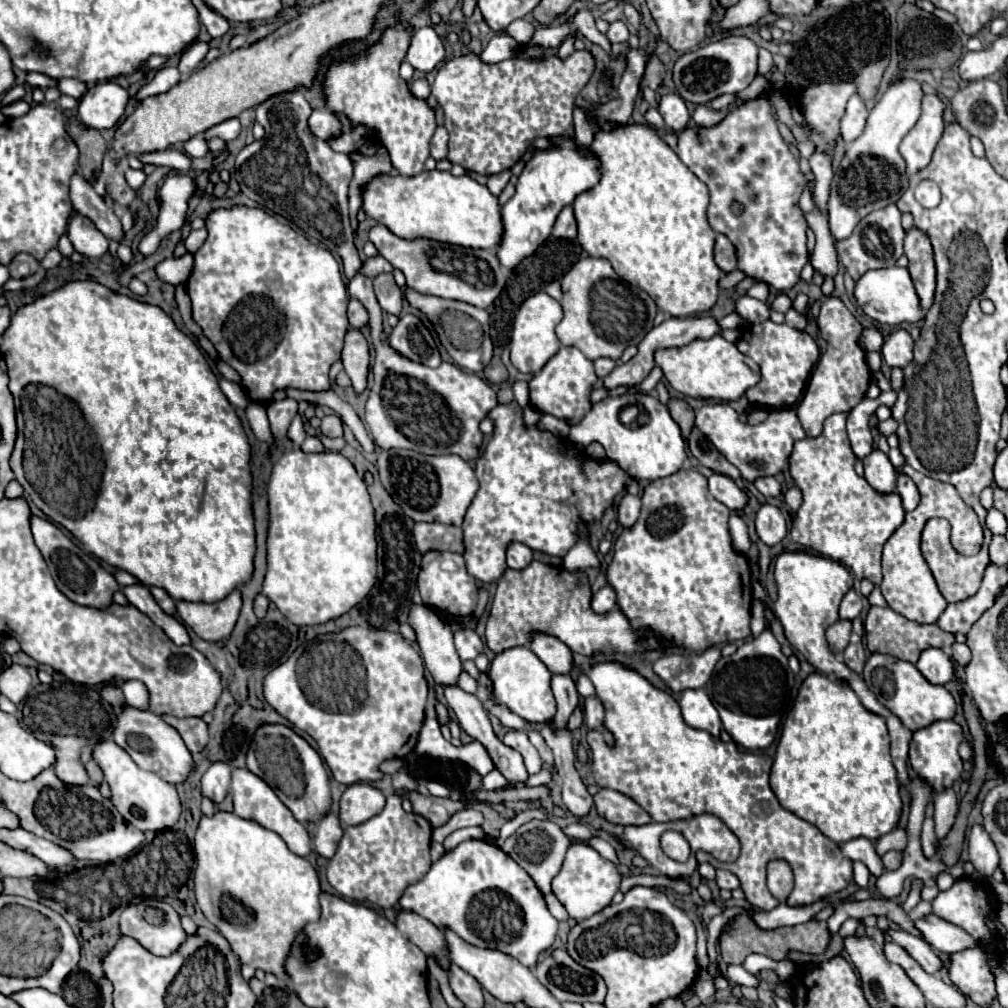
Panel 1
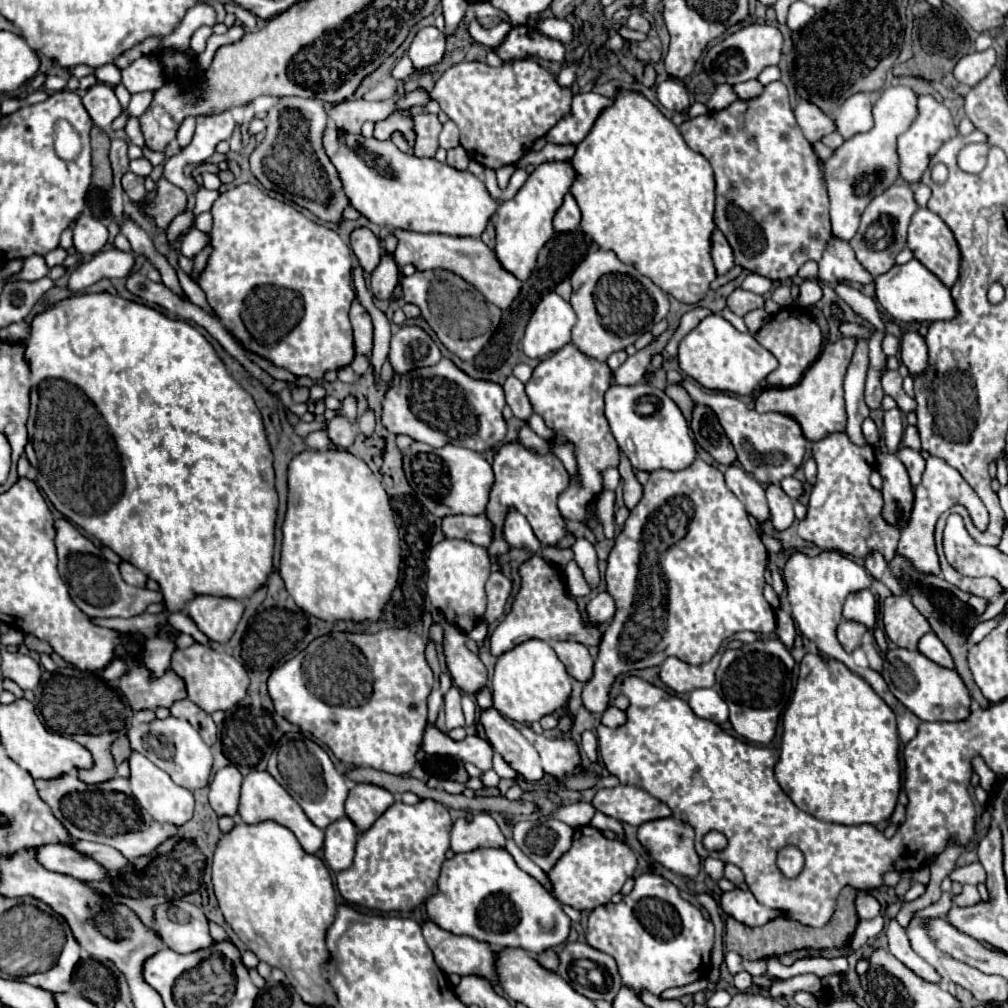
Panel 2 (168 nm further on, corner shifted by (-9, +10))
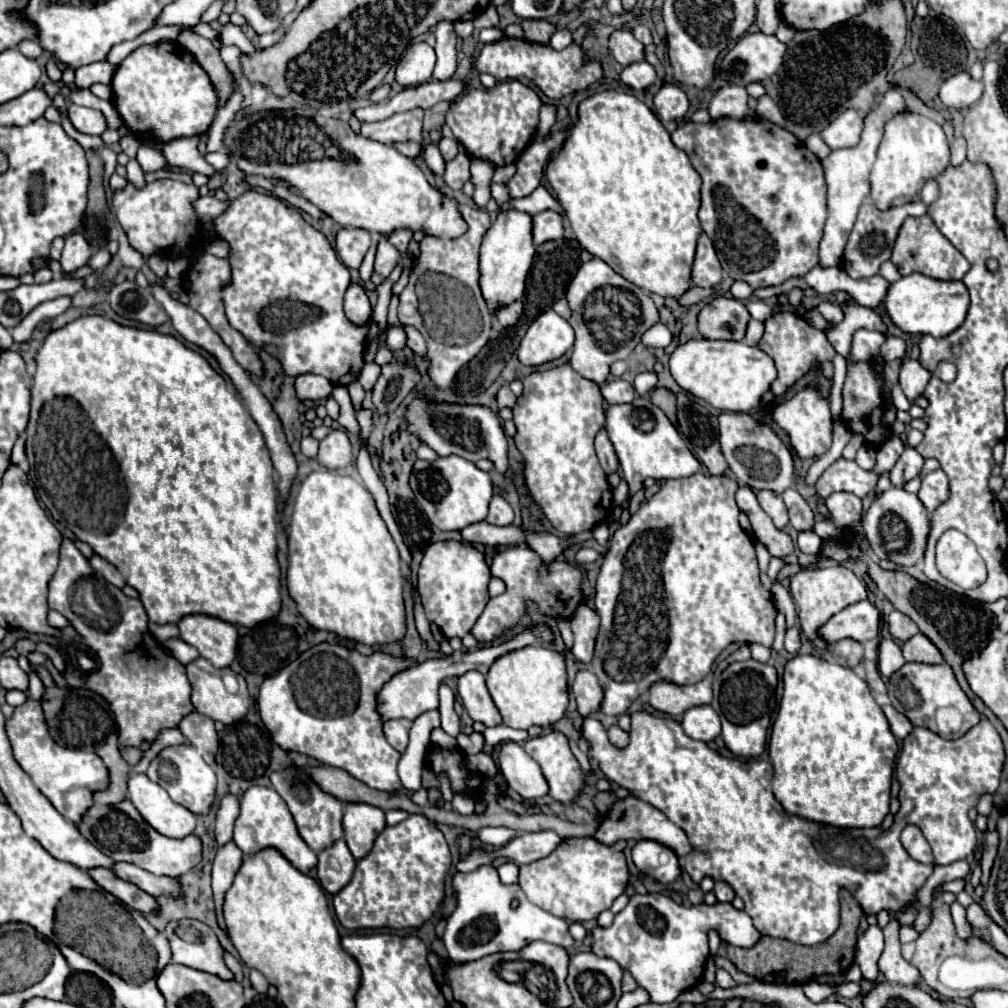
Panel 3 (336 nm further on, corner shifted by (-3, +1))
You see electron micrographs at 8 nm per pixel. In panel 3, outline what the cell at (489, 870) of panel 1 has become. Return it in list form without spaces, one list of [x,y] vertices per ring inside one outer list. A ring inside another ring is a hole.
[[[493,865],[479,867],[471,873],[459,871],[451,877],[451,885],[457,897],[457,905],[451,917],[447,919],[443,943],[449,953],[449,959],[455,963],[467,963],[503,951],[519,951],[521,947],[527,947],[533,941],[547,941],[565,949],[573,945],[573,937],[567,931],[569,923],[533,905],[517,883],[501,883],[499,873]],[[513,901],[517,901],[519,905],[513,907]]]

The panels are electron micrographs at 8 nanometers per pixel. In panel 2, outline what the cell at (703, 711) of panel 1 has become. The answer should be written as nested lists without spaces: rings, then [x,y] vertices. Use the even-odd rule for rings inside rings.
[[[713,688],[693,690],[689,696],[689,706],[699,718],[711,720],[715,724],[723,724],[729,716],[727,704],[723,702],[723,698],[719,698],[719,694]]]

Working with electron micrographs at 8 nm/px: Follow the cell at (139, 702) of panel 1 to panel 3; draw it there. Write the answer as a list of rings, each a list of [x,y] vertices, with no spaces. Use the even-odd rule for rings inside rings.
[[[163,729],[163,731],[159,731],[159,735],[157,735],[157,739],[155,739],[155,743],[151,743],[151,747],[149,750],[143,753],[143,756],[139,763],[135,765],[135,767],[131,767],[131,771],[129,771],[129,775],[135,775],[135,773],[145,773],[149,763],[161,751],[161,749],[165,749],[165,747],[169,747],[169,745],[177,745],[177,743],[183,743],[185,741],[185,737],[177,731],[177,729]]]

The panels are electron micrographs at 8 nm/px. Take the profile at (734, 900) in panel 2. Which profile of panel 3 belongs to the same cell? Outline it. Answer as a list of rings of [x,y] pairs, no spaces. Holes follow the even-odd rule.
[[[635,893],[629,897],[627,907],[615,915],[613,925],[595,925],[591,929],[593,953],[615,959],[621,969],[629,969],[637,985],[649,993],[653,1003],[671,1003],[679,993],[699,983],[703,961],[707,961],[709,955],[707,933],[710,930],[717,931],[722,941],[737,947],[753,947],[761,937],[753,927],[751,917],[731,903],[683,907],[663,893]]]

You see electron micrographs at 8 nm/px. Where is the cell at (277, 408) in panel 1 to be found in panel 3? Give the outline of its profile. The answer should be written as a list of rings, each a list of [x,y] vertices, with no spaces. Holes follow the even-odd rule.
[[[299,375],[295,379],[295,391],[297,391],[297,399],[307,401],[307,399],[327,399],[333,391],[333,385],[329,379],[321,377],[321,375]]]

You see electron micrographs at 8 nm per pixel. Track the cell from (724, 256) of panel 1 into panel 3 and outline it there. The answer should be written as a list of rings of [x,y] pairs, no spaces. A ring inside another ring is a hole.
[[[703,233],[697,243],[697,253],[695,253],[695,263],[693,263],[693,275],[691,283],[695,287],[713,287],[721,283],[721,263],[717,259],[717,253],[713,249],[711,239]]]

